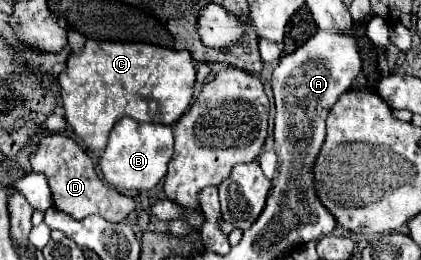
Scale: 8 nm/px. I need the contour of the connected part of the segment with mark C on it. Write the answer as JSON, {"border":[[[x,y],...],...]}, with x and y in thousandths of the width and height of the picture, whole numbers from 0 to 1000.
{"border":[[[207,154],[192,200],[178,200],[159,231],[159,277],[140,285],[145,385],[154,385],[154,446],[173,508],[202,546],[216,585],[245,585],[254,562],[259,508],[273,469],[297,446],[321,454],[325,469],[354,477],[416,477],[454,408],[458,338],[463,338],[463,231],[439,192],[382,185],[344,162],[249,162],[249,154]]]}

